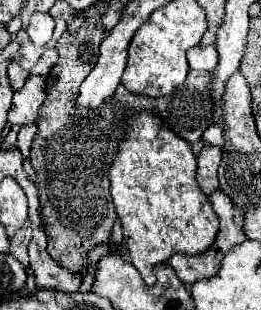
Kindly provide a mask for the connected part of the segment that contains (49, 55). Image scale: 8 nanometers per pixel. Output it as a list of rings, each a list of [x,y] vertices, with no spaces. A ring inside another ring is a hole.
[[[47,49],[37,64],[31,69],[30,74],[49,74],[58,60],[56,49]]]

